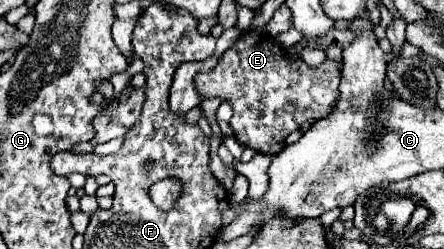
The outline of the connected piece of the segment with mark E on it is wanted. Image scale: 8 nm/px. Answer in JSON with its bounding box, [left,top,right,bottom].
[195,31,343,155]

